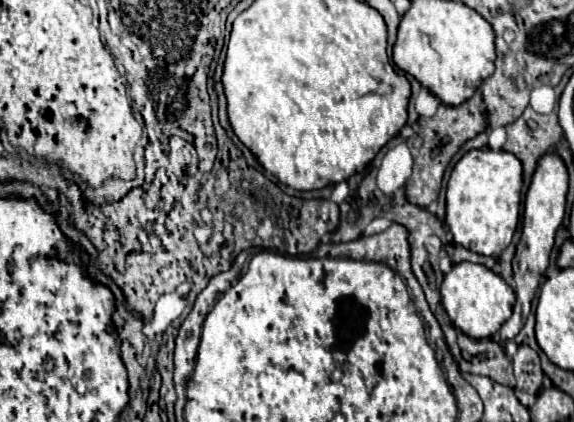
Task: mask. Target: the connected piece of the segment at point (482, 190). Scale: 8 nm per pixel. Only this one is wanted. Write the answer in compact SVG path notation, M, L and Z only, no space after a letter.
M491 148L467 152L455 164L447 184L445 224L453 234L455 244L471 252L497 258L509 246L517 230L521 186L523 168L511 152L493 152Z

